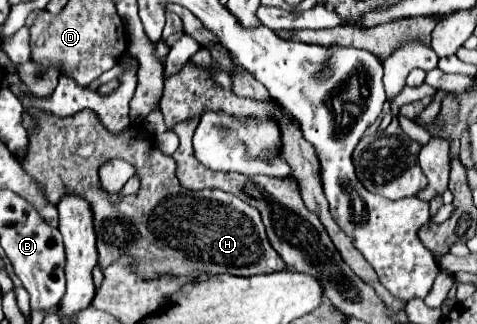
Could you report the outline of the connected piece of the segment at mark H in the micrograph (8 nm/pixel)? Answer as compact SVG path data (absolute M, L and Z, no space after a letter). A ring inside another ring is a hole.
M89 108L67 118L51 116L45 112L33 112L33 116L39 120L39 126L37 132L29 136L29 154L23 160L23 168L39 184L39 188L43 188L43 194L47 196L47 200L51 200L51 204L59 204L59 200L67 192L75 192L77 196L83 196L91 204L101 270L105 270L109 264L119 260L125 252L129 254L129 250L135 256L133 264L139 264L139 274L147 276L147 280L151 280L151 276L171 276L171 272L175 272L177 276L197 278L201 274L223 274L223 272L235 276L253 276L253 274L287 270L287 264L281 260L281 256L273 250L273 246L267 240L259 210L251 208L237 196L223 190L183 188L175 176L175 160L163 154L155 146L145 126L131 124L123 132L113 134ZM111 158L129 160L129 164L133 164L135 174L141 180L141 190L137 194L121 196L119 192L111 194L103 190L99 180L99 168Z

